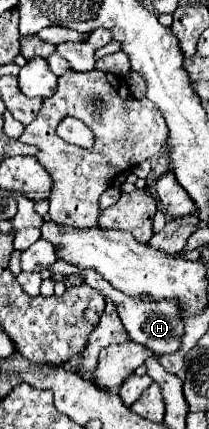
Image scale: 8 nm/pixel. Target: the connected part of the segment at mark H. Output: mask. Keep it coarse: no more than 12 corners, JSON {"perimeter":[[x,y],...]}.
{"perimeter":[[56,261],[114,299],[130,339],[156,355],[180,349],[178,301],[142,301],[116,291],[96,269]]}

